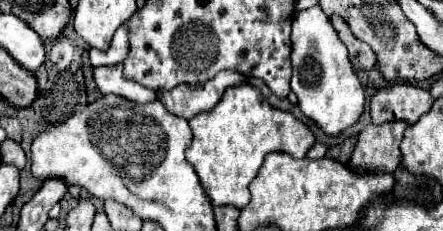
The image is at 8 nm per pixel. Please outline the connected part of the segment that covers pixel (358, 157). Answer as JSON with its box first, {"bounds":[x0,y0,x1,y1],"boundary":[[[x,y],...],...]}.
{"bounds":[351,122,407,172],"boundary":[[[407,122],[369,124],[357,138],[357,146],[351,156],[351,166],[371,172],[393,172],[401,162],[399,144]]]}

